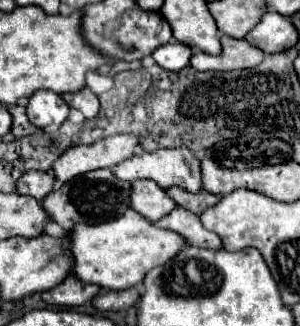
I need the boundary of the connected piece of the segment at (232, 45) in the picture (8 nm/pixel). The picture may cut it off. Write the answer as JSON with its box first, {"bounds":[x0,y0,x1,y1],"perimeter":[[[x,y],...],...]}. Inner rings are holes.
{"bounds":[190,35,264,71],"perimeter":[[[222,35],[222,53],[220,55],[208,55],[208,53],[194,53],[190,59],[190,65],[196,71],[234,71],[252,69],[260,65],[264,59],[264,53],[250,45],[246,39],[232,39],[228,35]]]}

